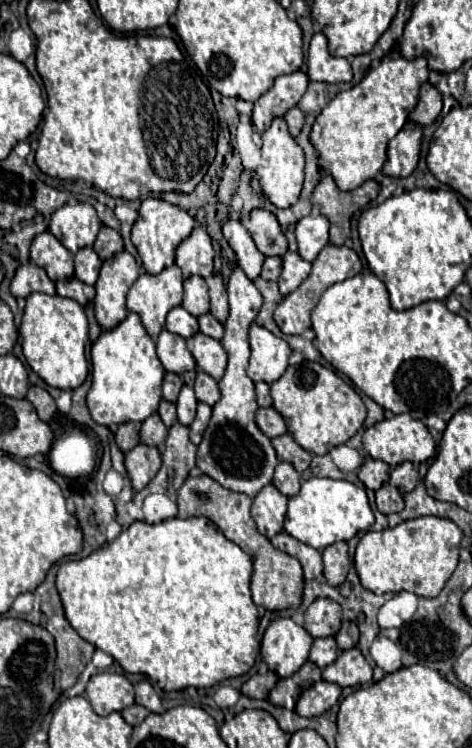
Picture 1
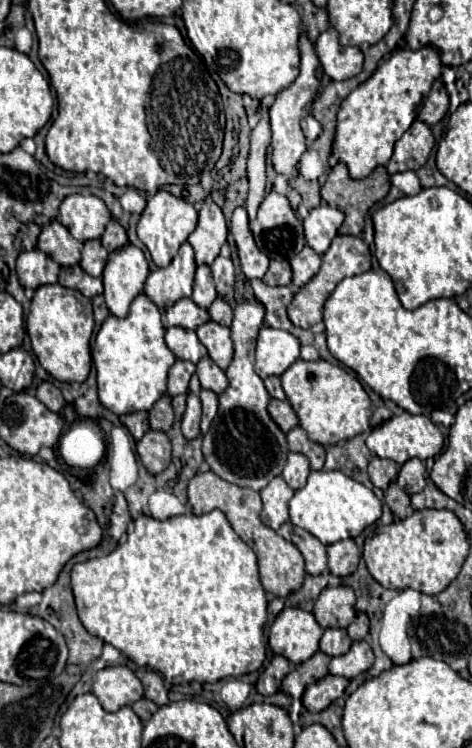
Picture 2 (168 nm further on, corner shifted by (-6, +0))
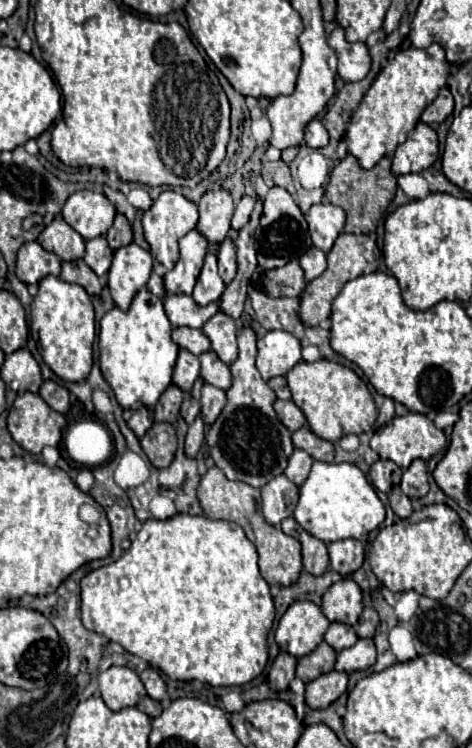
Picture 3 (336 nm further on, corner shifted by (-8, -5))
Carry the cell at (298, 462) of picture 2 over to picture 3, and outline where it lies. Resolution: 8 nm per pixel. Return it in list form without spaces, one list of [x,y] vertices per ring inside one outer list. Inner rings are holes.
[[[294,449],[292,455],[288,457],[288,467],[286,467],[284,475],[300,487],[304,483],[304,479],[308,477],[308,473],[310,473],[312,461],[314,459],[308,453],[304,453],[302,449]]]

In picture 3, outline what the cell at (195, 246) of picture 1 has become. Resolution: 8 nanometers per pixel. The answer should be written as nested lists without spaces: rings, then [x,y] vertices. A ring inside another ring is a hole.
[[[228,189],[206,191],[198,203],[200,221],[198,231],[206,235],[210,243],[222,243],[230,231],[230,219],[234,213],[234,197]]]

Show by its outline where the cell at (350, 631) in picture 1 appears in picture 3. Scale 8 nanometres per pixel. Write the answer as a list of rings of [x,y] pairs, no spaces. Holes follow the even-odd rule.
[[[366,607],[366,609],[362,611],[362,615],[360,615],[360,621],[354,625],[356,635],[358,635],[358,637],[374,637],[374,631],[376,631],[378,623],[380,623],[380,621],[378,621],[376,609]]]

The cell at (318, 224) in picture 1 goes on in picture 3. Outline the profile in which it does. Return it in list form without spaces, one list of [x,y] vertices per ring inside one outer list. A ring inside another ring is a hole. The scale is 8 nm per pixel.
[[[332,203],[312,205],[310,211],[306,213],[306,221],[308,221],[310,235],[312,235],[312,243],[318,249],[322,249],[324,253],[328,253],[332,249],[336,237],[344,229],[344,219],[346,219],[344,209],[332,205]]]

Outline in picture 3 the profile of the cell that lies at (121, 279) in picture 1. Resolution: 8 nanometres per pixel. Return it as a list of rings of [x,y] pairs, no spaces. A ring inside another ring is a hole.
[[[136,243],[114,251],[112,267],[108,271],[108,289],[116,307],[128,309],[132,297],[146,287],[152,271],[152,255]]]

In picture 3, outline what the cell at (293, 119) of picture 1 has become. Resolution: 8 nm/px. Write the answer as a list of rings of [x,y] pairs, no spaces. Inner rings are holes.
[[[316,119],[310,121],[306,125],[306,131],[304,131],[304,141],[312,149],[326,147],[328,145],[328,131],[326,131],[326,127],[320,121],[316,121]]]

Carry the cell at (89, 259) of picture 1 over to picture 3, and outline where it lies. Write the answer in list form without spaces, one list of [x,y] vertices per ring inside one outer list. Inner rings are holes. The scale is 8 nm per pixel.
[[[94,237],[90,241],[86,241],[86,255],[84,255],[84,261],[86,265],[98,275],[106,275],[108,269],[110,269],[110,263],[112,263],[112,249],[108,249],[108,241],[106,237]]]

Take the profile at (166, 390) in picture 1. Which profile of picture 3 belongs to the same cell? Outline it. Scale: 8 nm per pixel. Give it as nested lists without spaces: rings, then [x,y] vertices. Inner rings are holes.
[[[180,349],[172,383],[178,385],[182,391],[190,391],[198,375],[200,375],[200,361],[192,353],[188,353],[188,349]]]

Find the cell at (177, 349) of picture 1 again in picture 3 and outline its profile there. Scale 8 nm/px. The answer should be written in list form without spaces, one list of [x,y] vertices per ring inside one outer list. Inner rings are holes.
[[[176,327],[172,329],[172,339],[176,345],[188,349],[196,357],[210,349],[208,337],[202,333],[202,329],[188,329],[188,327]]]

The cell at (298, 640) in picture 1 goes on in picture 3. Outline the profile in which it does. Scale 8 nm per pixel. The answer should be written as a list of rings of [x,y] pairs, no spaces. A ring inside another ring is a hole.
[[[294,601],[276,627],[276,643],[282,651],[304,657],[322,641],[330,621],[312,601]]]

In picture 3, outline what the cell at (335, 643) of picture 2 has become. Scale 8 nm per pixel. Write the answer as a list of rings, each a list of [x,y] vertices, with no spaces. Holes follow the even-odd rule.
[[[334,621],[334,623],[330,623],[330,627],[324,635],[324,641],[330,647],[334,647],[336,651],[342,651],[346,647],[352,647],[358,641],[358,637],[356,637],[356,631],[352,625],[344,625],[344,623]]]

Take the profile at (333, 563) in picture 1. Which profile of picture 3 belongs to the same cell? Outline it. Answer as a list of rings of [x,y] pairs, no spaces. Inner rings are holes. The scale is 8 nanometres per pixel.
[[[342,539],[328,545],[330,565],[342,577],[350,577],[364,561],[364,545],[358,539]]]

